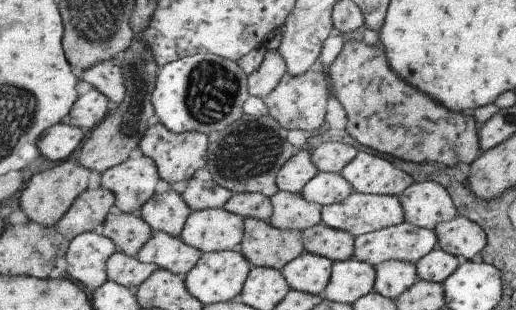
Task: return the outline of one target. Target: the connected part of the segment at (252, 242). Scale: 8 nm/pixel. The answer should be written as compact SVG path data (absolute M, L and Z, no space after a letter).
M246 219L246 234L237 248L247 257L252 267L271 267L283 270L305 251L303 232L283 230L270 222Z

